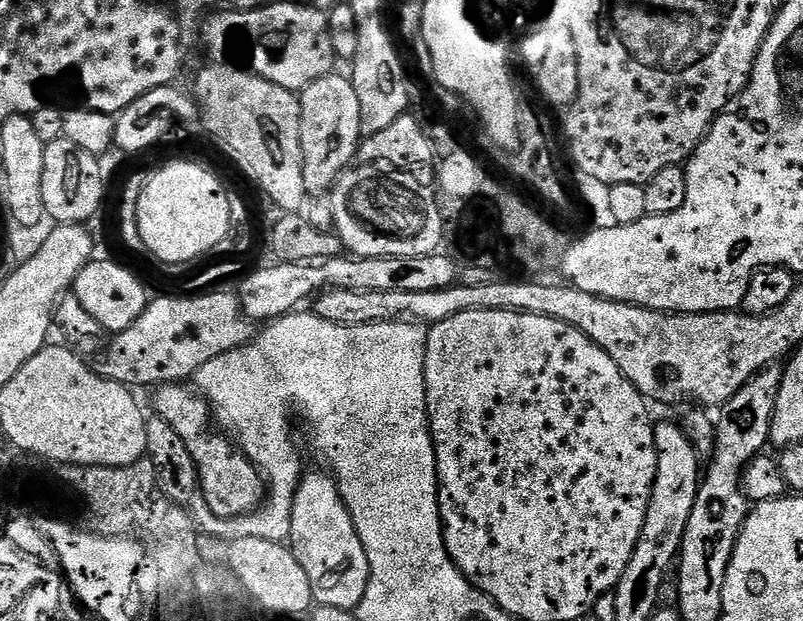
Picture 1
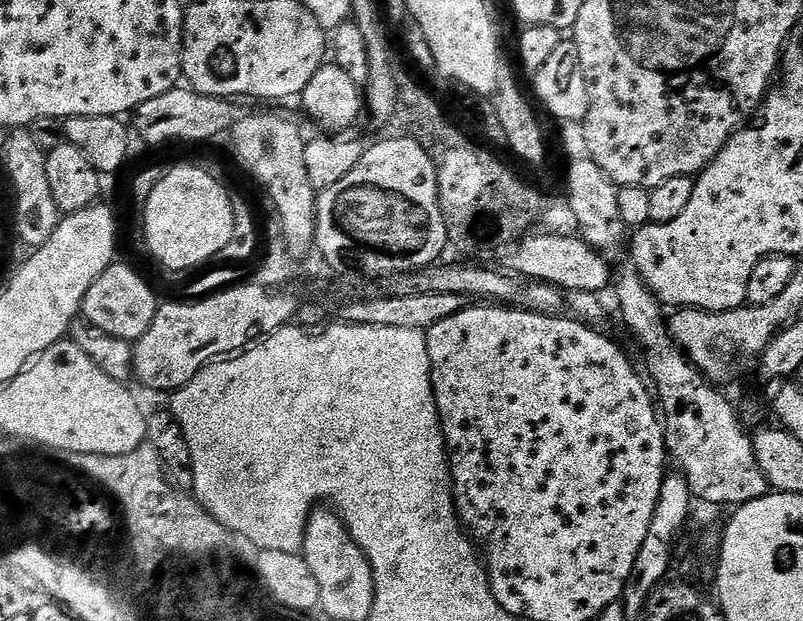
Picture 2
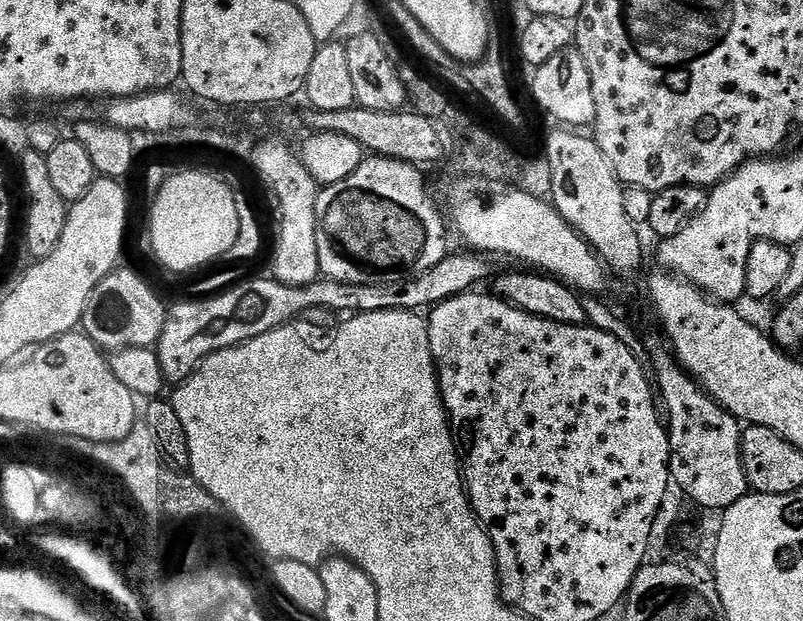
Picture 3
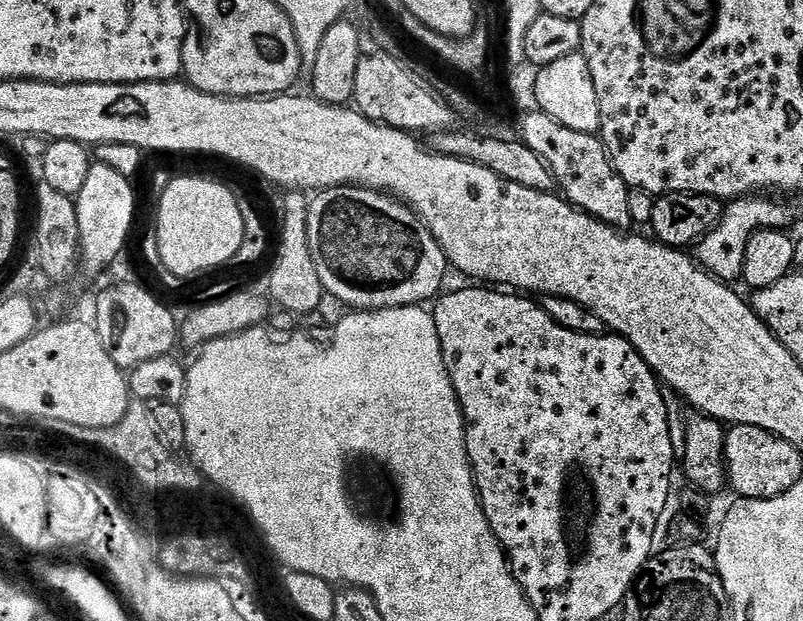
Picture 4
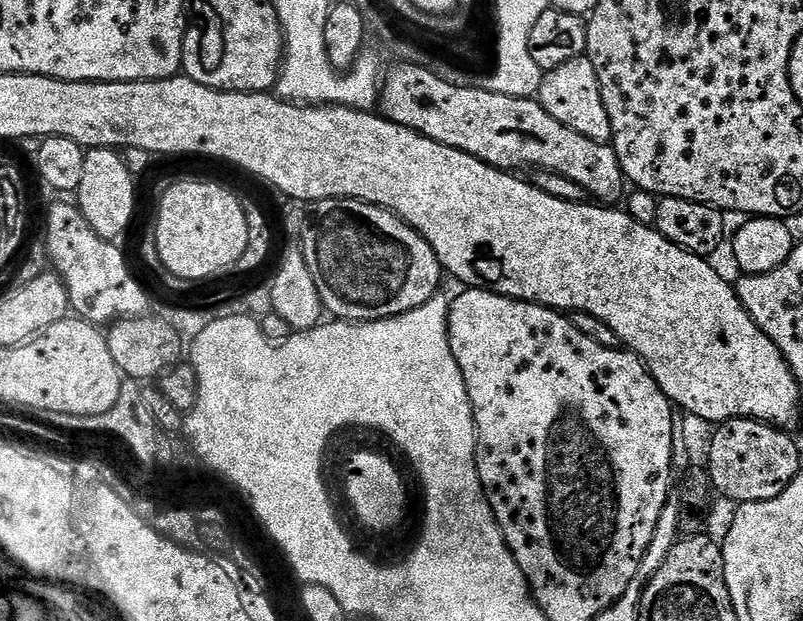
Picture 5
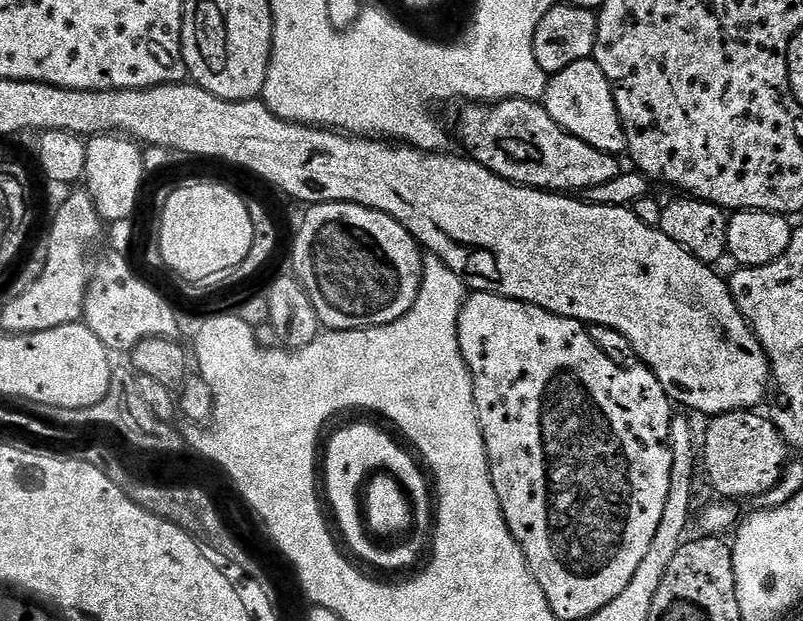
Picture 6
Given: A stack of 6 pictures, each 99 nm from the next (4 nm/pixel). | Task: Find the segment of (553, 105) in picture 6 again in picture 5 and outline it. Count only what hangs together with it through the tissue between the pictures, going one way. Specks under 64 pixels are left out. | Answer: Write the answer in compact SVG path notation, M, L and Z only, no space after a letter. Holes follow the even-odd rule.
M587 55L574 58L570 62L562 62L562 66L543 73L538 102L555 120L562 122L562 126L570 126L570 130L586 138L594 138L594 142L606 144L611 141L610 118L606 114L606 106L602 106L598 74L594 74L594 66Z

